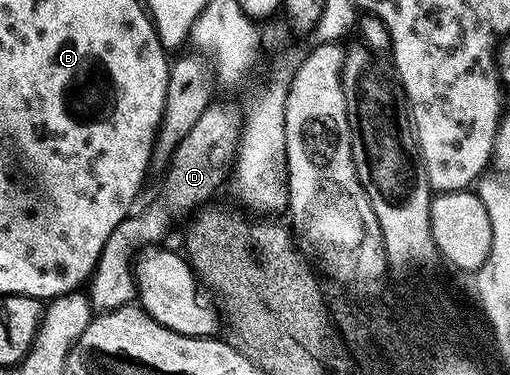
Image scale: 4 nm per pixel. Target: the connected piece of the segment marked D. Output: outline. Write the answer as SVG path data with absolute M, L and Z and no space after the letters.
M213 102L206 108L193 128L175 148L166 169L164 182L152 202L139 213L124 218L107 238L100 254L99 264L88 284L89 302L95 311L116 310L133 303L138 296L134 257L142 248L157 245L171 228L176 216L187 217L207 205L231 175L235 154L239 146L243 119L232 107Z

